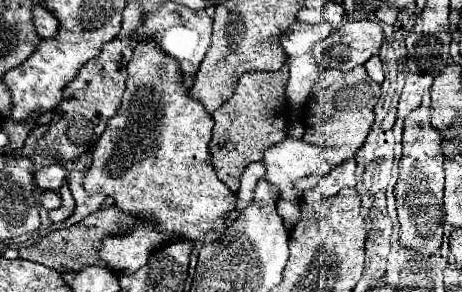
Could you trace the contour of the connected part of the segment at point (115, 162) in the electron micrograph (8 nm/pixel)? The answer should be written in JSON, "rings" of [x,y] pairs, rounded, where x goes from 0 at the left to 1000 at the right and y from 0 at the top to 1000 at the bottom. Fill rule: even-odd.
{"rings":[[[305,140],[288,168],[288,202],[275,223],[279,271],[266,325],[262,373],[249,401],[236,408],[232,442],[201,510],[201,558],[180,613],[188,661],[223,661],[245,688],[258,723],[288,743],[288,777],[262,805],[236,805],[219,825],[210,880],[253,928],[258,942],[292,935],[314,894],[379,825],[435,825],[448,791],[465,777],[474,743],[487,743],[513,702],[513,668],[504,668],[483,620],[465,599],[457,565],[457,449],[461,401],[444,387],[439,360],[409,332],[409,277],[392,257],[379,202],[344,175],[335,140]]]}

